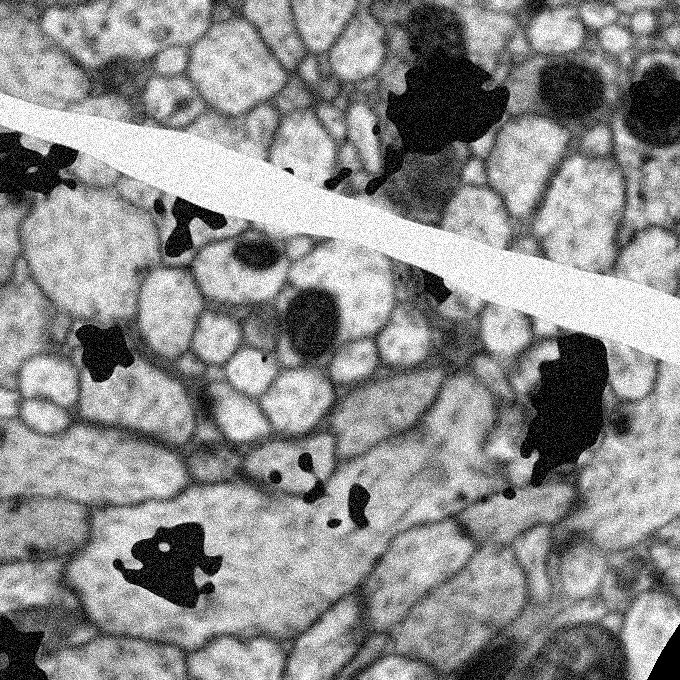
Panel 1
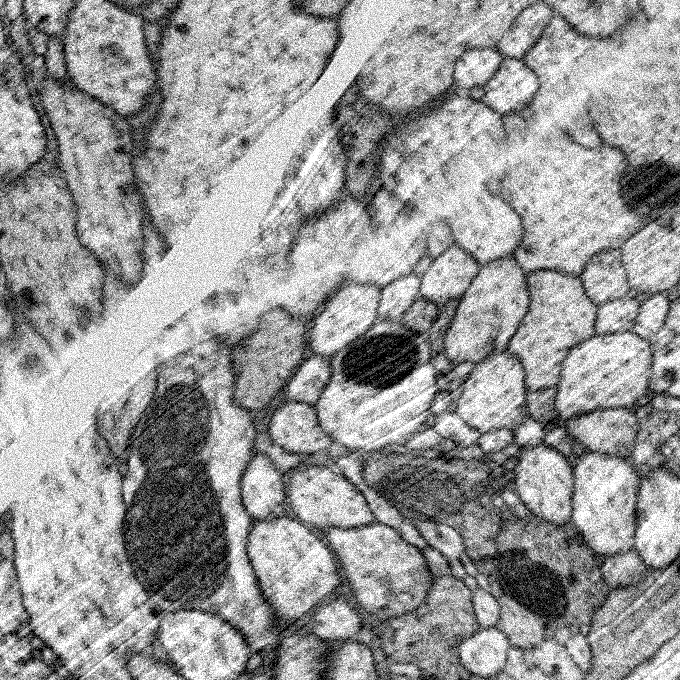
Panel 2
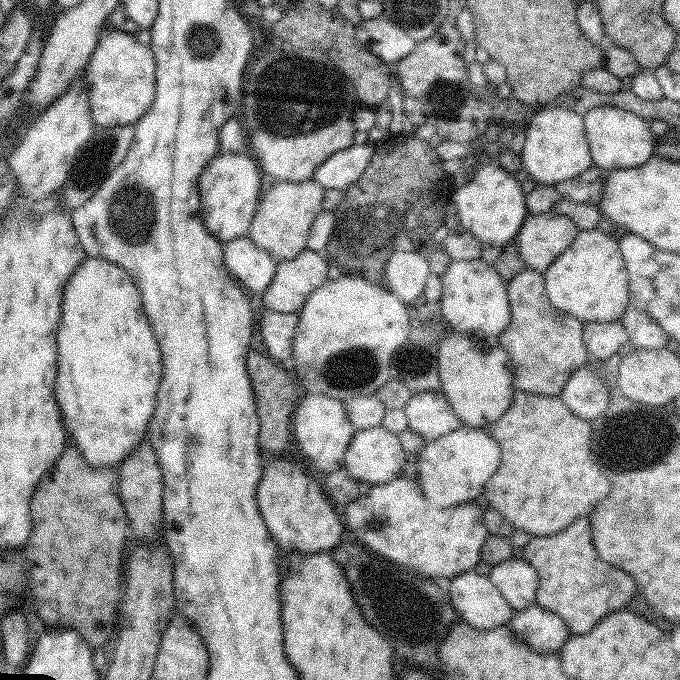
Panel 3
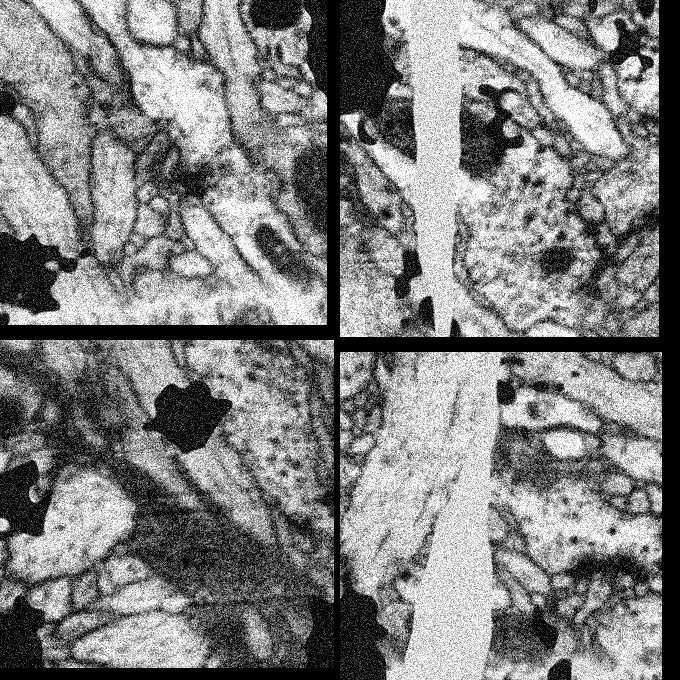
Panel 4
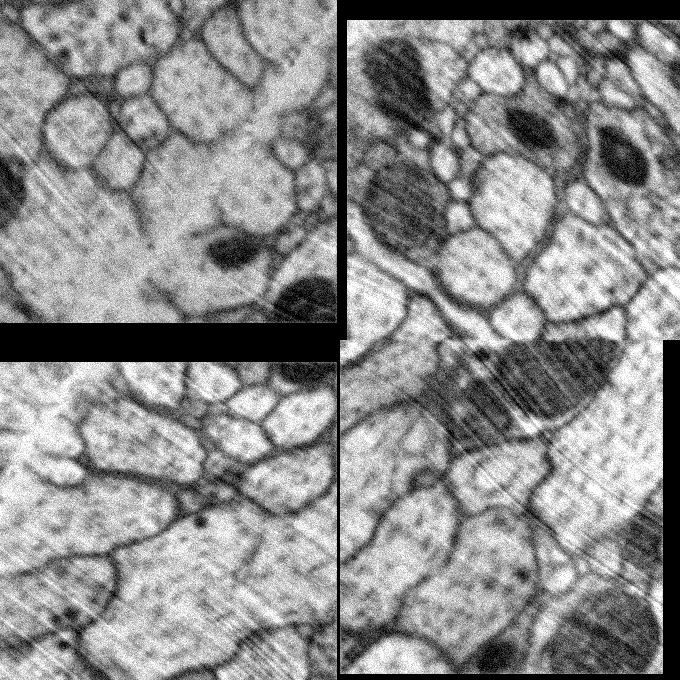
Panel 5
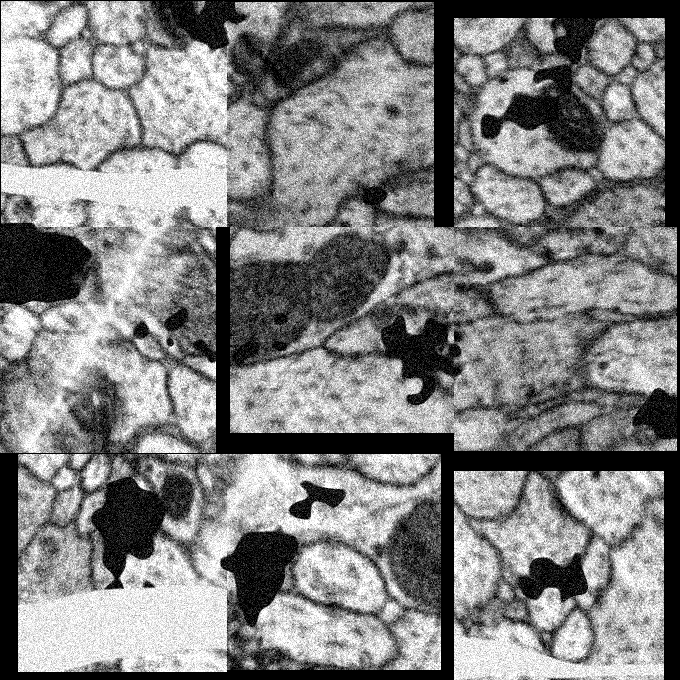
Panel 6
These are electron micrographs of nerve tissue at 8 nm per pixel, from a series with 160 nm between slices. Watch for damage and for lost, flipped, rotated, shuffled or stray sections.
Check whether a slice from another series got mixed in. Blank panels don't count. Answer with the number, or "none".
4

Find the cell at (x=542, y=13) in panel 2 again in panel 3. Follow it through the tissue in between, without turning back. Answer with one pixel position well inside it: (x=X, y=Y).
(x=544, y=631)

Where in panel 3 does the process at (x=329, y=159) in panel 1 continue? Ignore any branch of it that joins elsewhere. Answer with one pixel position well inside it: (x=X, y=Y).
(x=473, y=296)

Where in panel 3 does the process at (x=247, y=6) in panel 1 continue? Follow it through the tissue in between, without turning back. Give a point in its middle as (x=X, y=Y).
(x=543, y=237)

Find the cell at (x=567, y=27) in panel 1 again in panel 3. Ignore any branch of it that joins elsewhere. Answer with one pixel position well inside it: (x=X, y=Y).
(x=380, y=36)

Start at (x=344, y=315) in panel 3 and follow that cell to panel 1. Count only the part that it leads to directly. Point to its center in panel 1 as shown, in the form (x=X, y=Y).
(x=341, y=289)

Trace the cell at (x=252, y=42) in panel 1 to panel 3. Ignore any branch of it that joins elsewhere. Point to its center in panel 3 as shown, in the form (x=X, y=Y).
(x=589, y=281)

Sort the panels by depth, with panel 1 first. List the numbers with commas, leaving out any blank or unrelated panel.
1, 5, 2, 6, 3

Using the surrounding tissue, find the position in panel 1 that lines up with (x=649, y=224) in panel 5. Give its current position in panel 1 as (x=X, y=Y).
(x=649, y=179)

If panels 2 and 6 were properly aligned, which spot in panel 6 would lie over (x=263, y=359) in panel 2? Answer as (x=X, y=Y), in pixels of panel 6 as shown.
(x=611, y=224)

